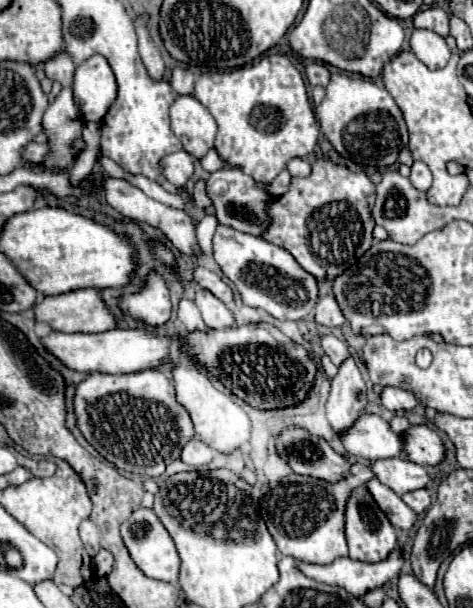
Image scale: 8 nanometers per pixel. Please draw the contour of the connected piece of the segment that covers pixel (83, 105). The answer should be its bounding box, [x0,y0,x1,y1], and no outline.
[74,54,116,122]

